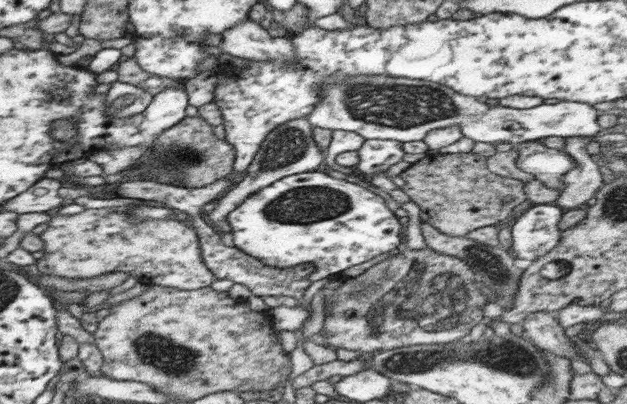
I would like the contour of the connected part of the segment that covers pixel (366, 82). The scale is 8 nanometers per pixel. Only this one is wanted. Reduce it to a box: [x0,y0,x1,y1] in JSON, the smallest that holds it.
[306,75,603,145]

